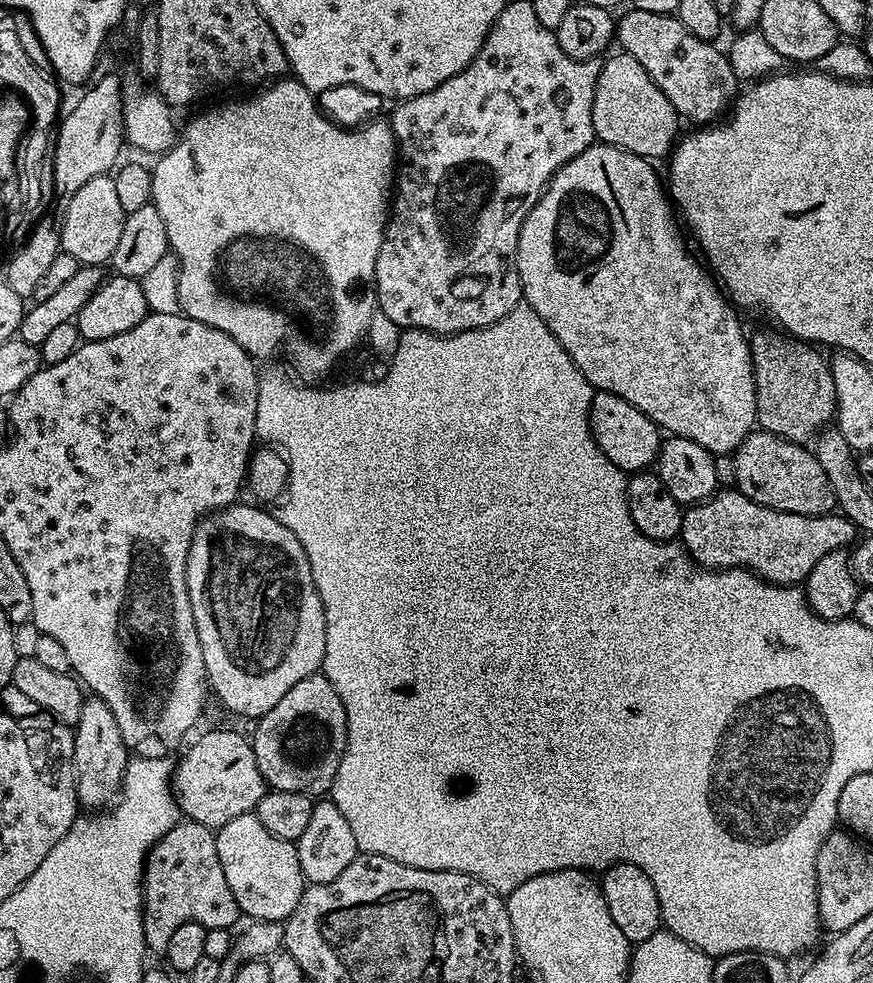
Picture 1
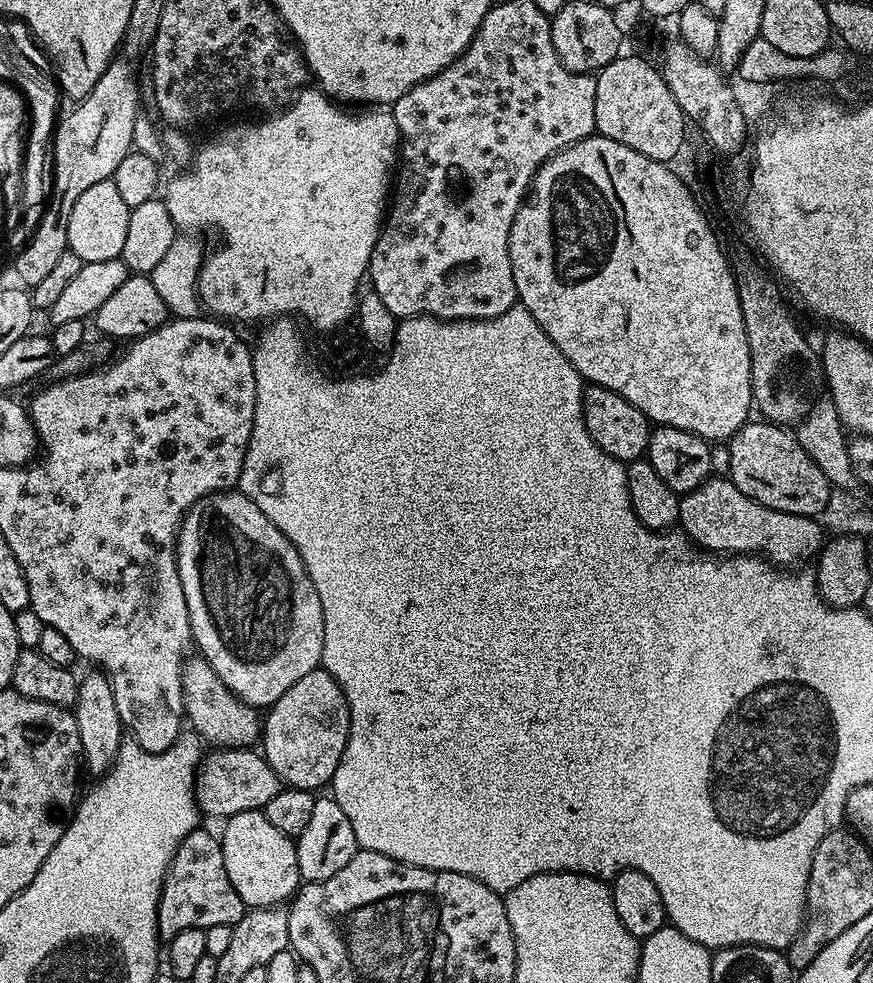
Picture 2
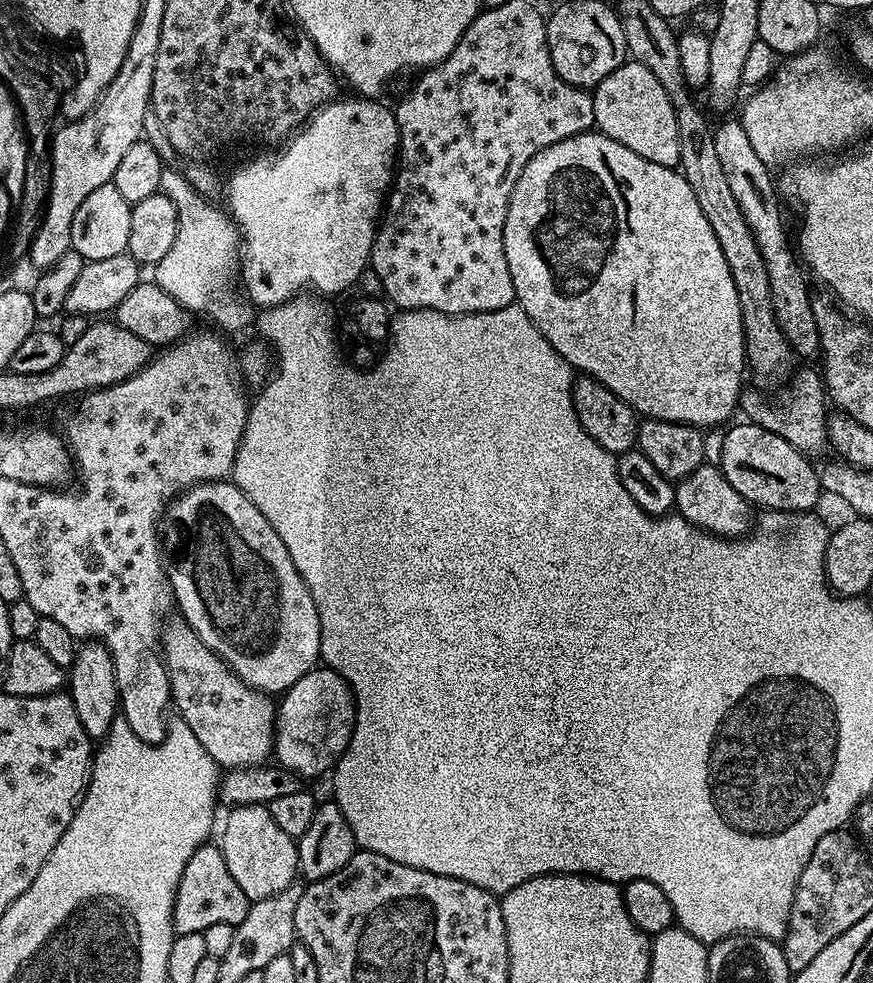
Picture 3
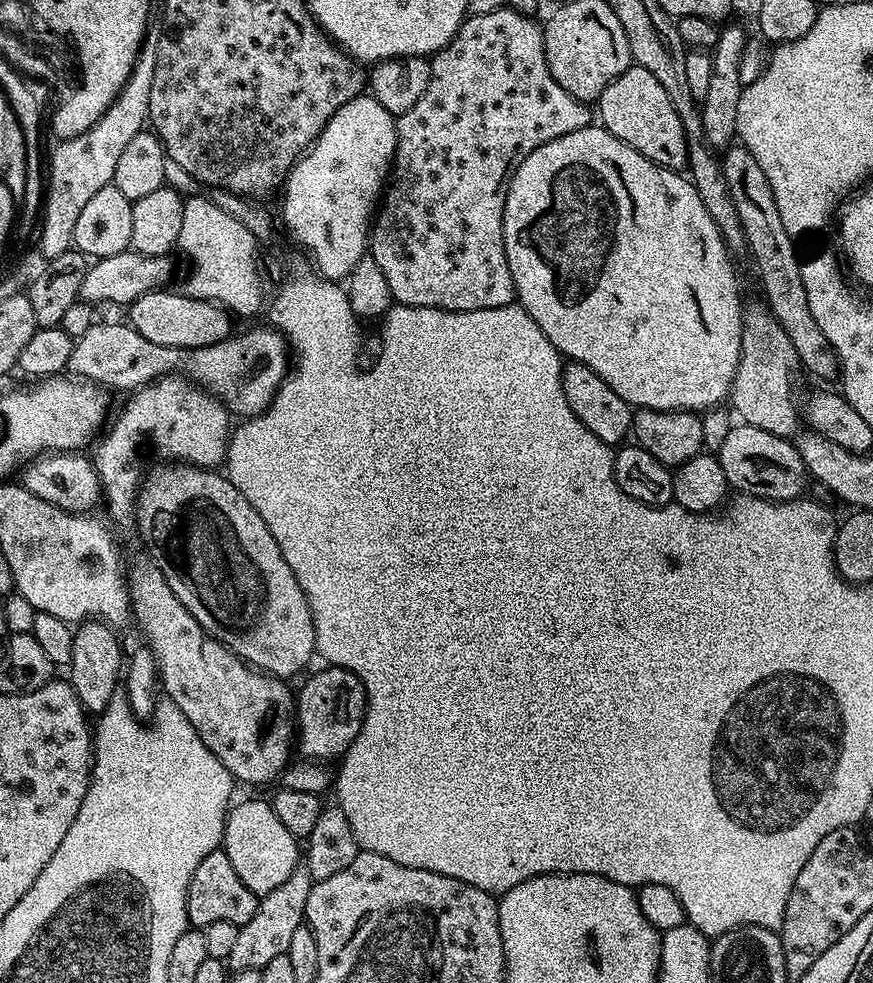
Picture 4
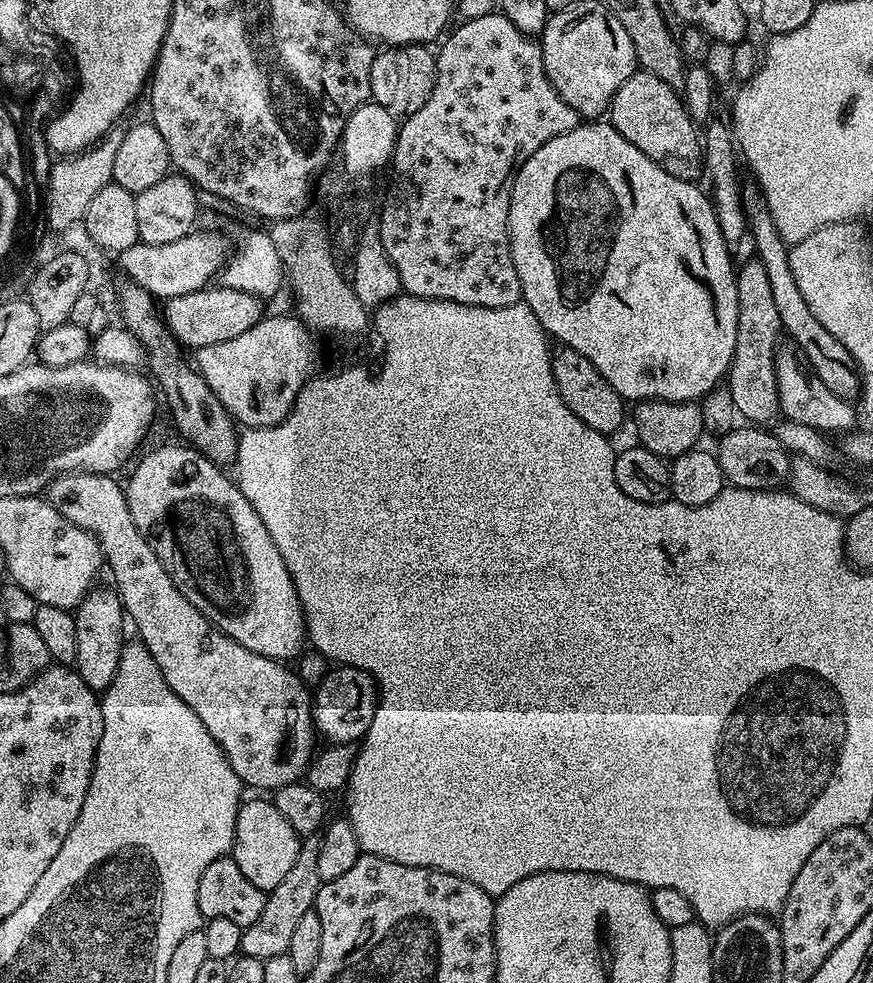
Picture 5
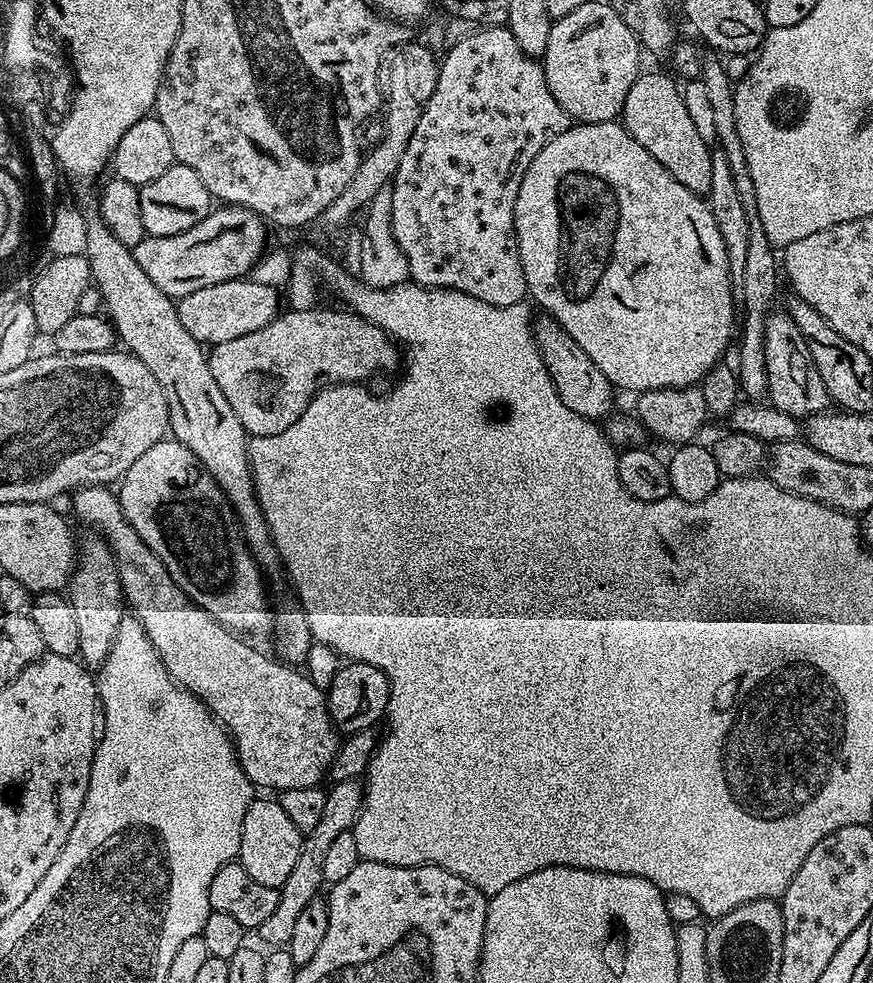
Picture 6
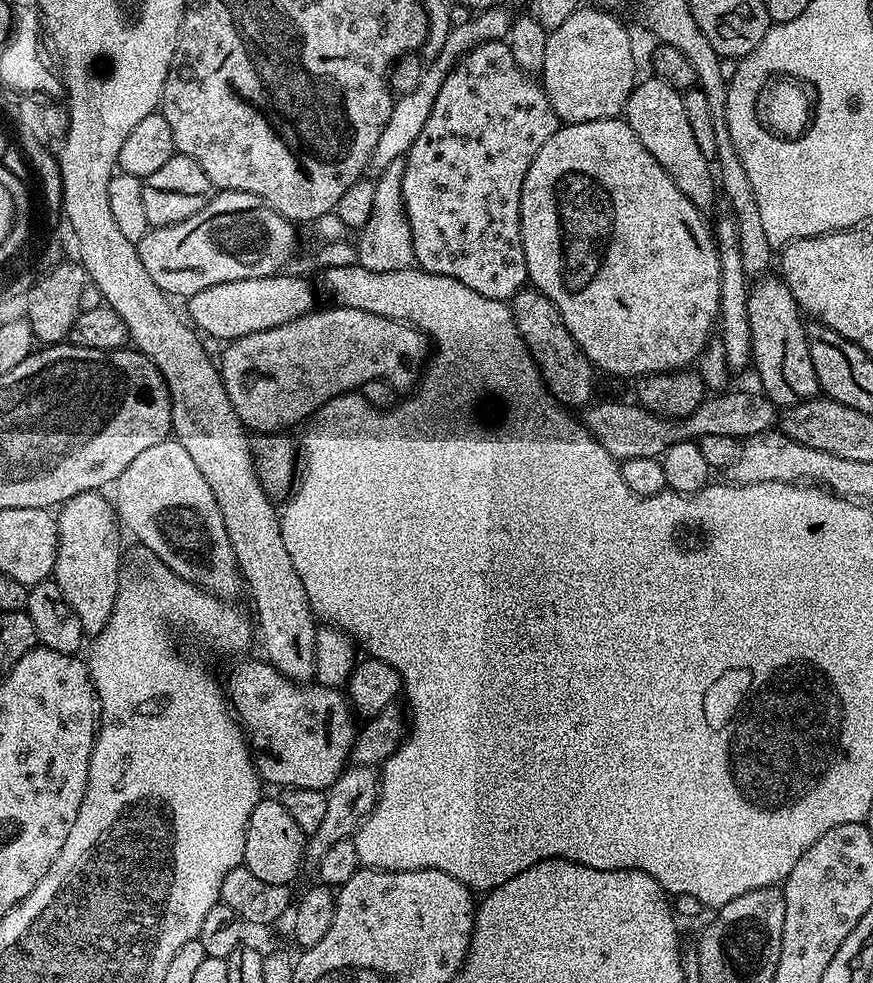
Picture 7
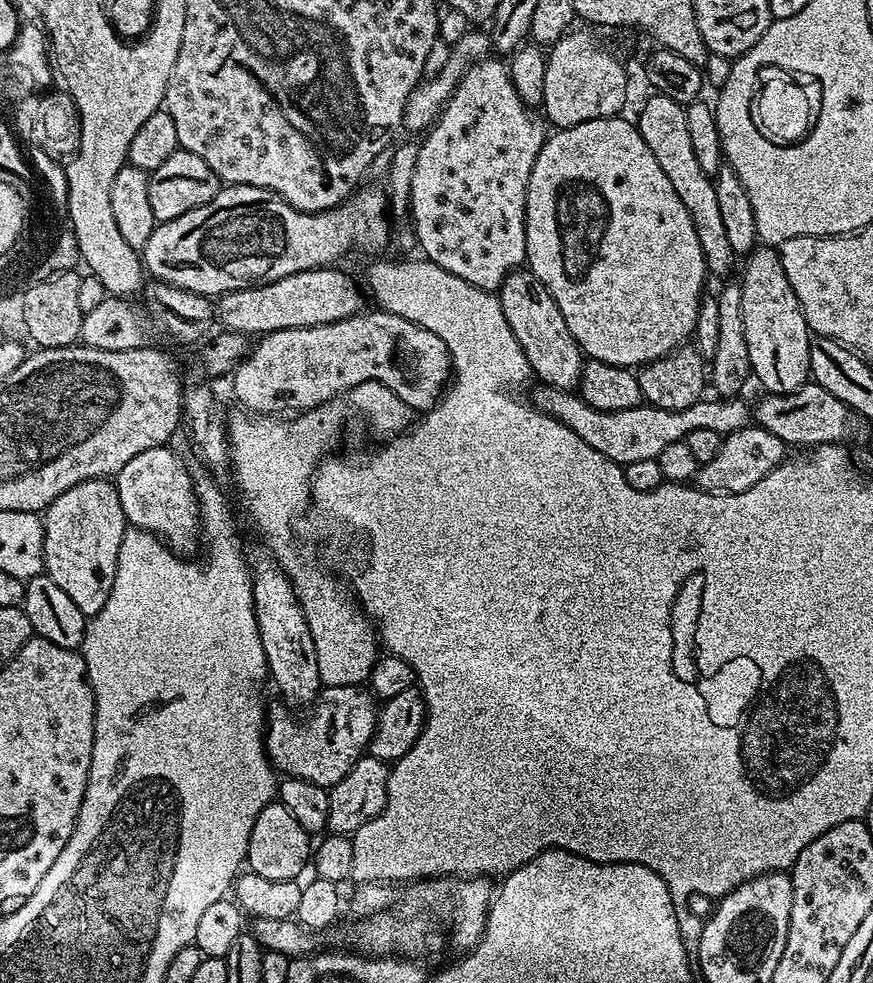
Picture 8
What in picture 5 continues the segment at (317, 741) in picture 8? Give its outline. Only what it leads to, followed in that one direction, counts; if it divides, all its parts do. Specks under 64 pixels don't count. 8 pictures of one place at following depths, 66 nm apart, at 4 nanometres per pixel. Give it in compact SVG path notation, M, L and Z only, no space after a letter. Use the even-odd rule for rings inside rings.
M63 472L61 476L53 476L49 480L46 499L55 506L58 514L62 514L62 518L86 530L100 544L104 564L107 571L108 568L112 571L112 580L116 583L114 591L120 597L125 617L140 635L137 636L139 643L152 655L158 670L162 670L162 678L170 690L174 690L174 694L178 694L178 698L182 698L182 702L186 702L186 706L190 706L190 710L202 718L202 726L210 730L210 738L214 738L214 742L218 742L226 754L241 785L275 790L297 783L307 773L308 764L314 755L312 696L305 681L293 669L291 672L287 663L254 654L254 650L246 650L246 646L234 642L234 638L211 624L184 597L182 590L174 586L170 574L166 574L158 554L150 550L150 542L146 542L138 526L134 526L125 489L116 478L115 475L102 472Z

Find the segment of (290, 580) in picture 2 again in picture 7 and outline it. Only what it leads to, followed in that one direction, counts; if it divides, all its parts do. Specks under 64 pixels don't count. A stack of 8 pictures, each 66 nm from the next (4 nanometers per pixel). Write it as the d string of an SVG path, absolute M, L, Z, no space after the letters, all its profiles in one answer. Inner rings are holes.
M175 438L142 450L142 454L122 470L114 491L119 523L127 531L129 528L144 543L141 545L178 574L178 578L221 598L232 598L239 588L241 591L240 567L236 564L234 546L230 534L226 534L226 522L222 510L218 510L214 490L210 490L198 465Z

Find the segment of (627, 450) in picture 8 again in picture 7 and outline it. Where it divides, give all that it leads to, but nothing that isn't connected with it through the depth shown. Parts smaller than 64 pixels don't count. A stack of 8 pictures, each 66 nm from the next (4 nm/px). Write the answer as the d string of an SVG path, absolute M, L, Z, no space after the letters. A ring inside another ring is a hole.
M721 391L705 398L690 415L668 419L656 416L639 403L623 404L620 400L608 400L605 404L593 402L583 409L582 423L597 442L606 446L615 460L621 462L630 458L660 458L674 442L699 441L706 435L725 435L739 442L749 436L771 432L778 424L778 408L767 396L756 392Z

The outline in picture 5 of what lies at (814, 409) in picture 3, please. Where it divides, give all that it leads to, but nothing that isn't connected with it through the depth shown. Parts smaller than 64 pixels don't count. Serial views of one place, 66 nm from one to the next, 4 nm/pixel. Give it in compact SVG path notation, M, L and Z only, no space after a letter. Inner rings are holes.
M749 258L739 265L736 289L738 338L734 342L734 358L728 367L726 387L748 422L756 426L768 426L781 415L776 381L776 350L782 343L782 329L774 293L770 290L770 277L766 275L766 266L759 258Z

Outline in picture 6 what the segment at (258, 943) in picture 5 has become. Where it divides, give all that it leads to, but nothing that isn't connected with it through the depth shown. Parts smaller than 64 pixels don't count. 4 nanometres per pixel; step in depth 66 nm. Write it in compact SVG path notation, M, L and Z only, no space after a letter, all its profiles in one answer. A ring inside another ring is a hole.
M359 779L347 780L346 782L335 782L326 791L326 807L322 813L322 819L304 836L304 845L300 848L298 862L294 862L294 870L290 870L290 875L286 877L286 882L280 890L278 906L274 909L274 914L262 922L258 930L258 936L261 936L268 946L287 946L290 942L290 934L294 930L296 920L300 911L314 899L321 895L326 881L322 874L322 861L326 859L326 850L338 834L351 832L356 824L356 819L360 813L360 807L364 804L365 785Z

